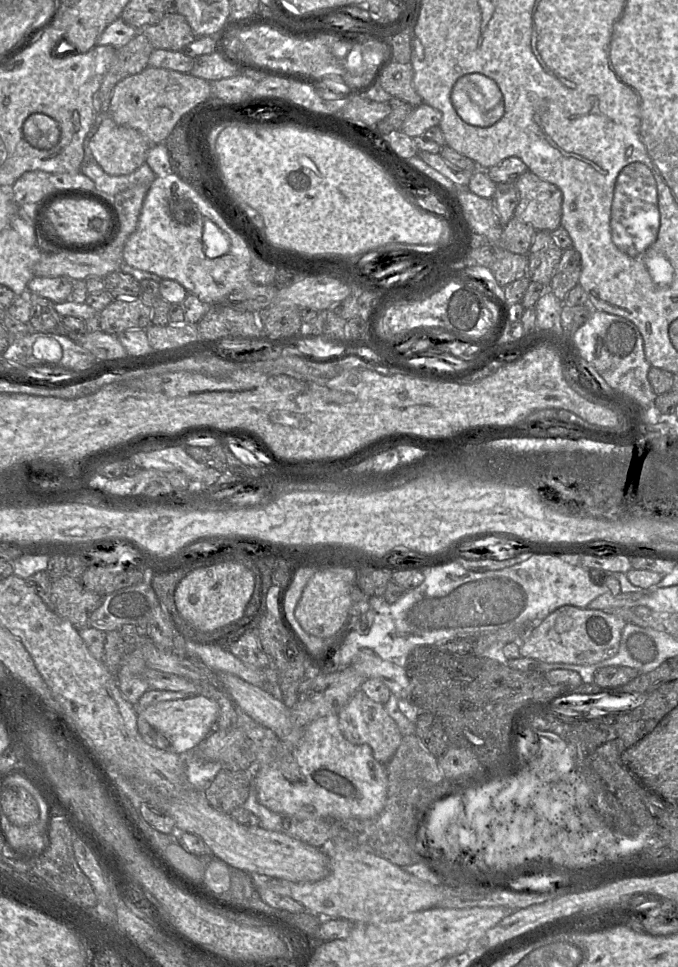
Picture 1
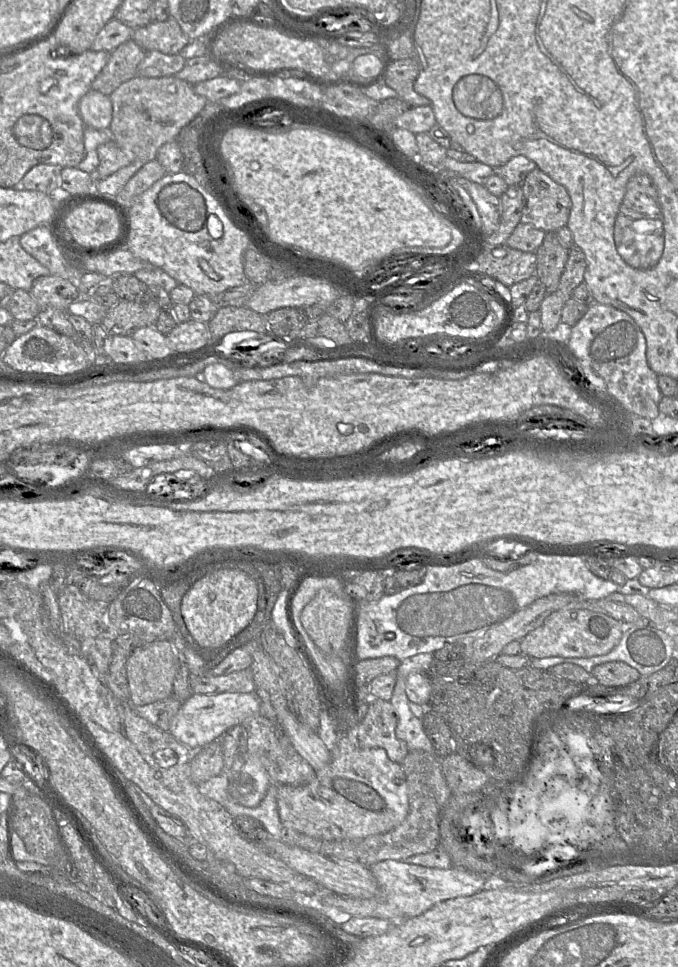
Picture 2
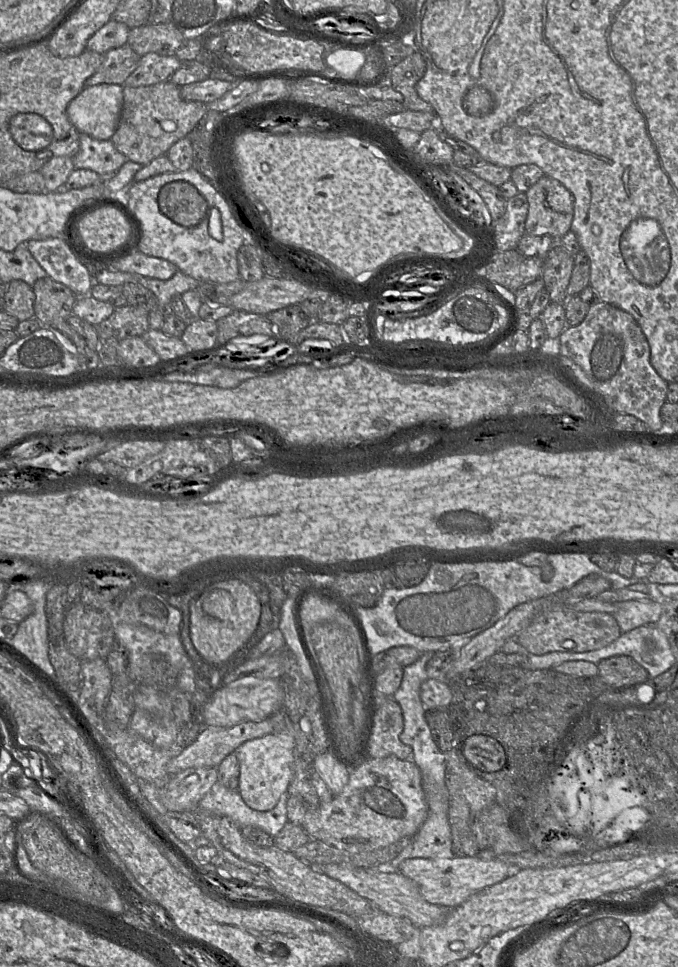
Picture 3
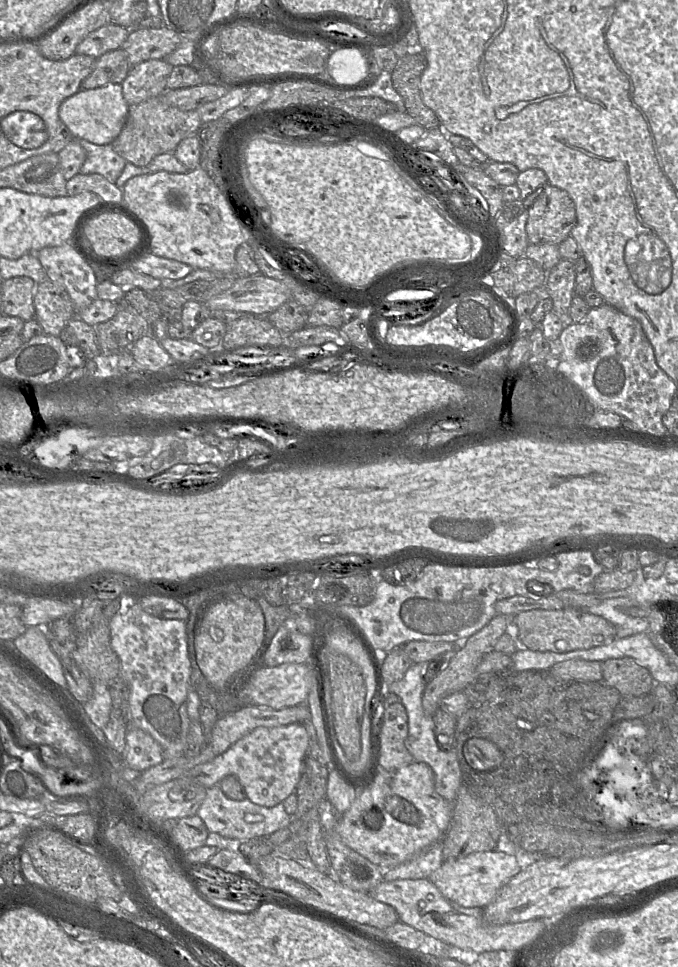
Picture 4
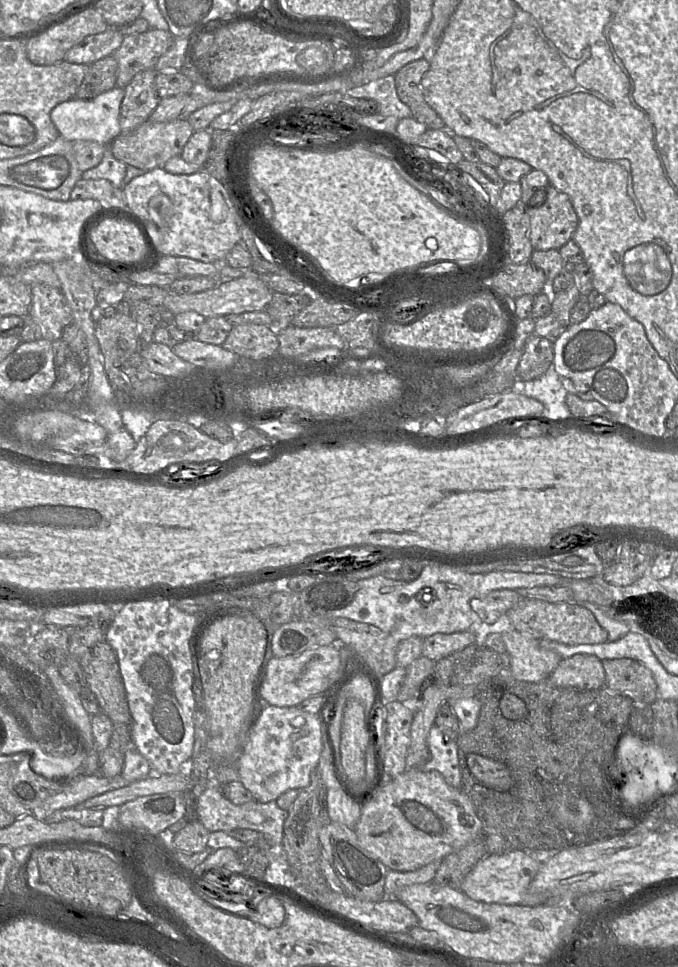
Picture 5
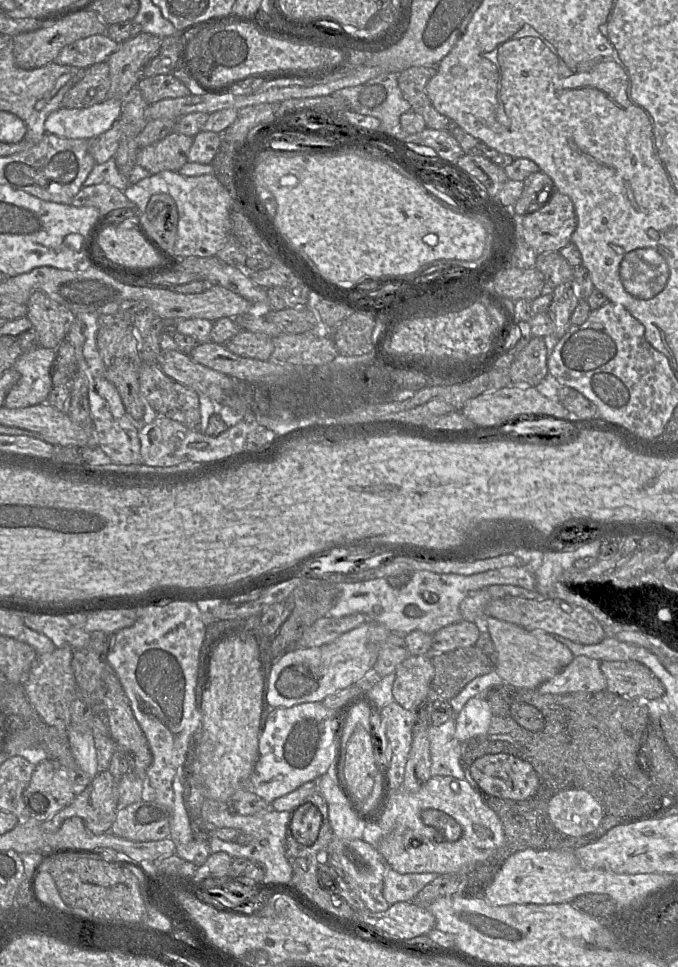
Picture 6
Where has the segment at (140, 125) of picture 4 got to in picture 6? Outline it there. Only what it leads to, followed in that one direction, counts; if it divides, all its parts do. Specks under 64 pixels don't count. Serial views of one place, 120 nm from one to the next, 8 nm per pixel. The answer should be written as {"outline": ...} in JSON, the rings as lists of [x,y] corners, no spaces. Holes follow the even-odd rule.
{"outline":[[[173,131],[164,139],[146,147],[139,148],[136,164],[151,174],[161,171],[179,172],[188,162],[188,153],[193,137]]]}

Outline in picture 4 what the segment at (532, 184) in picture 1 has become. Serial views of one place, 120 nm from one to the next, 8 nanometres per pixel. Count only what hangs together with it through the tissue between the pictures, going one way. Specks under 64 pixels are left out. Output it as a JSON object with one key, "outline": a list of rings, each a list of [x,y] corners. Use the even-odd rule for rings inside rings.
{"outline":[[[547,184],[528,208],[528,242],[559,245],[570,236],[575,223],[576,210],[569,194]]]}

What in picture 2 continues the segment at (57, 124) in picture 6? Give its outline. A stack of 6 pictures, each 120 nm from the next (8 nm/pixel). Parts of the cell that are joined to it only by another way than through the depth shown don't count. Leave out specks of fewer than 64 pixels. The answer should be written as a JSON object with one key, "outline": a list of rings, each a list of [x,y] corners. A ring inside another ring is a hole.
{"outline":[[[90,89],[80,99],[78,111],[86,127],[109,129],[113,114],[109,95]]]}

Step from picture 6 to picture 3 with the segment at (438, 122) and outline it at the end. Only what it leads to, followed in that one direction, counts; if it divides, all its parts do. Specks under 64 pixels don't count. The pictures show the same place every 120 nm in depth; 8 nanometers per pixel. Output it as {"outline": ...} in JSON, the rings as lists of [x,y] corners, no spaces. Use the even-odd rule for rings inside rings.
{"outline":[[[414,51],[394,67],[390,67],[392,86],[403,95],[406,110],[433,113],[433,107],[422,100],[415,90],[416,83],[423,77],[425,70],[425,59],[419,51]]]}

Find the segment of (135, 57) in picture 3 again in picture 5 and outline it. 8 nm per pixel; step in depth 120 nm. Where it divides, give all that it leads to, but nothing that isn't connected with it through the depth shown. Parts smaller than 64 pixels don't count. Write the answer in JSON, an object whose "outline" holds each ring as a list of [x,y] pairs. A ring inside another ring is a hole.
{"outline":[[[113,56],[104,57],[89,65],[75,98],[89,100],[116,87],[117,68]]]}

